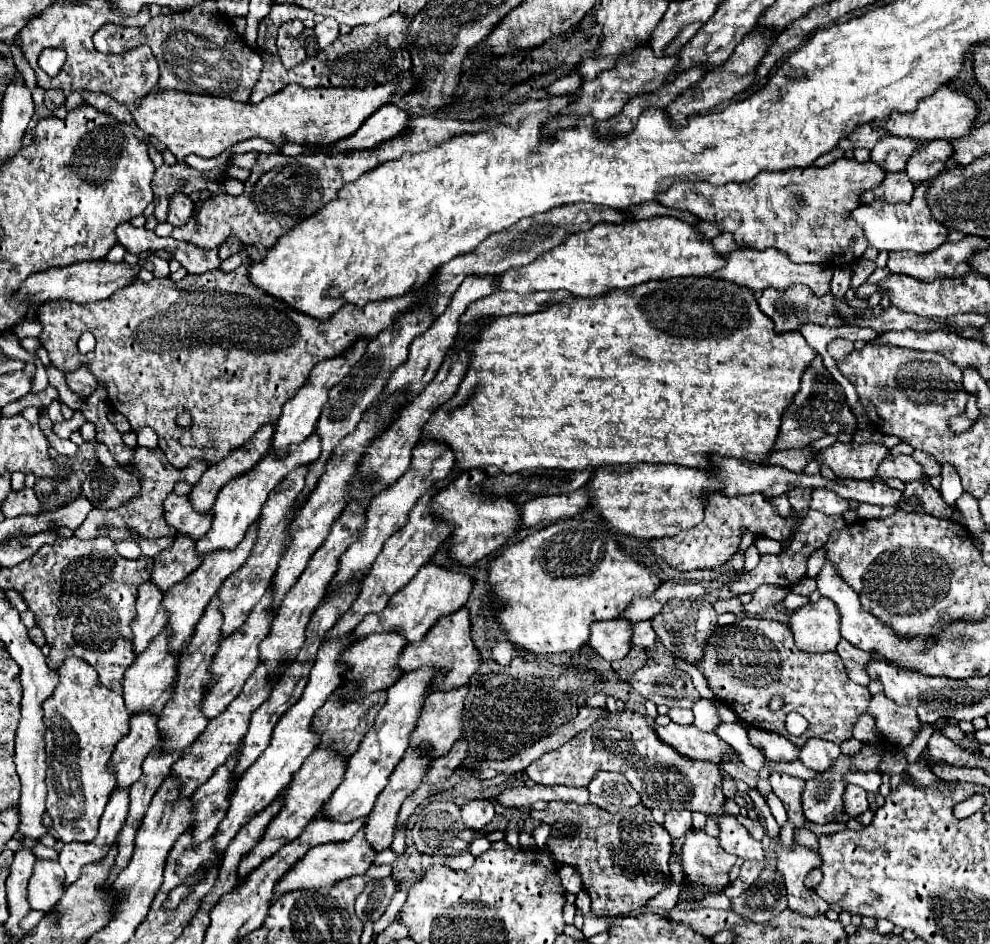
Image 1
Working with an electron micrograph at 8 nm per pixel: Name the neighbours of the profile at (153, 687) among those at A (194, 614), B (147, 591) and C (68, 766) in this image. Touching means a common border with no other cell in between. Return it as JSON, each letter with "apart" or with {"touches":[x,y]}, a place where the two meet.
{"A":{"touches":[168,642]},"B":{"touches":[151,640]},"C":{"touches":[124,703]}}

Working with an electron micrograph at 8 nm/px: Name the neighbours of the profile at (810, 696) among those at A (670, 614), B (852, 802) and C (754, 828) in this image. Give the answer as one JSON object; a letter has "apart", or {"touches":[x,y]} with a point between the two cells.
{"A":{"touches":[704,644]},"B":"apart","C":"apart"}

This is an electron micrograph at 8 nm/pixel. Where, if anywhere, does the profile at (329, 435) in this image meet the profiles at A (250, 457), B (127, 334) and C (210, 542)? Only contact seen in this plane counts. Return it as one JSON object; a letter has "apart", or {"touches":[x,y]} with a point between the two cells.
{"A":"apart","B":{"touches":[395,321]},"C":{"touches":[319,448]}}

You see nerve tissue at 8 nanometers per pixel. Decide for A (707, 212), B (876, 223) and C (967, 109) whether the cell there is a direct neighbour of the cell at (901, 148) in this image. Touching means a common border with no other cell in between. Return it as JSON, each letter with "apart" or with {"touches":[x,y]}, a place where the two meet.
{"A":{"touches":[877,165]},"B":"apart","C":{"touches":[904,137]}}

